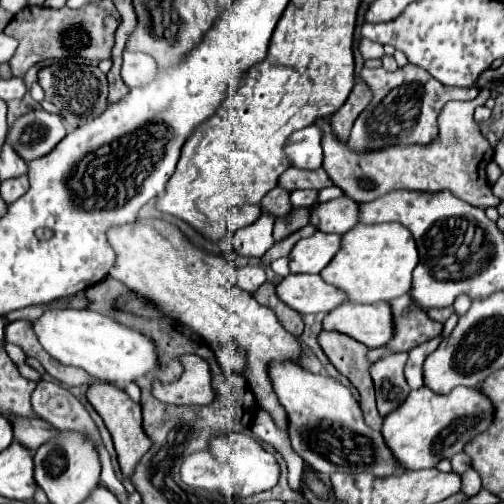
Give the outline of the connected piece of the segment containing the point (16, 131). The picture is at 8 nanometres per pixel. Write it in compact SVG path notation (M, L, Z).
M36 109L16 119L16 123L8 129L8 141L22 159L32 161L50 153L66 137L66 133L68 129L60 115Z

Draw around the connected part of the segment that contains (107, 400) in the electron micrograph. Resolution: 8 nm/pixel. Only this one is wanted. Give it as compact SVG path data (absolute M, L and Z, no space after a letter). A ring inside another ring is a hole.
M92 383L88 387L88 393L86 393L90 405L96 409L96 413L104 419L104 425L106 429L110 431L112 435L112 441L114 441L114 447L116 447L116 453L118 453L118 463L120 463L120 469L126 477L130 477L134 473L134 467L136 463L140 461L140 455L144 455L148 449L150 449L150 439L144 435L142 431L142 413L140 413L140 405L134 403L120 387L116 385L110 385L110 383Z

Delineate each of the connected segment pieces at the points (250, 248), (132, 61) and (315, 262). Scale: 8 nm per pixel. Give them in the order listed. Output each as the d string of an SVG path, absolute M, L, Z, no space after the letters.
M262 213L254 225L240 229L232 237L234 251L244 257L262 257L268 251L268 247L272 247L272 243L274 243L272 227L274 227L274 219L266 213Z
M124 51L124 63L122 63L122 79L128 87L144 85L154 79L156 75L156 61L148 53L140 51Z
M320 233L300 239L290 251L290 271L292 273L320 273L326 263L330 263L340 251L342 235L338 233Z

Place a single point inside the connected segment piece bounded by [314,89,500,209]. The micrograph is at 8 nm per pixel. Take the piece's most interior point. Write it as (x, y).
(455, 161)

